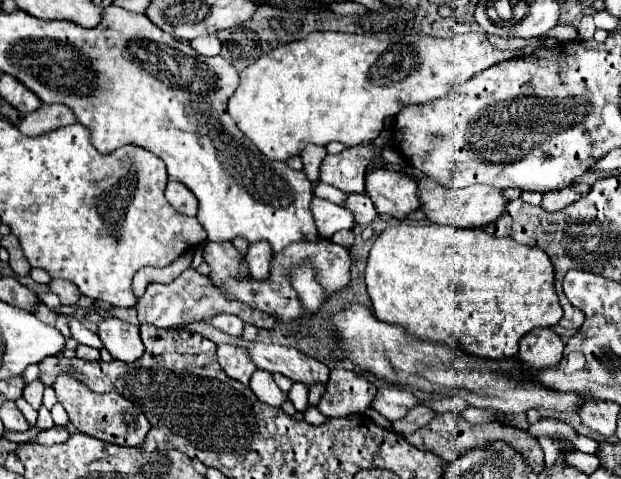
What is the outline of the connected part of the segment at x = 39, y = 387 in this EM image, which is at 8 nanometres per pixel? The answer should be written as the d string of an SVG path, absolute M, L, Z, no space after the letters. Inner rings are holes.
M40 379L30 383L23 389L22 397L36 410L42 406L44 385Z

